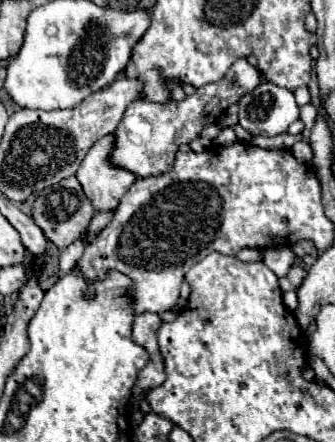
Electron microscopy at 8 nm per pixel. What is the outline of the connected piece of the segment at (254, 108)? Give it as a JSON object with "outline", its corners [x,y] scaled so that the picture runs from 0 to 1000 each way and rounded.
{"outline":[[[779,186],[755,208],[713,226],[713,281],[749,308],[845,303],[887,267],[893,244],[875,208],[809,186]]]}

